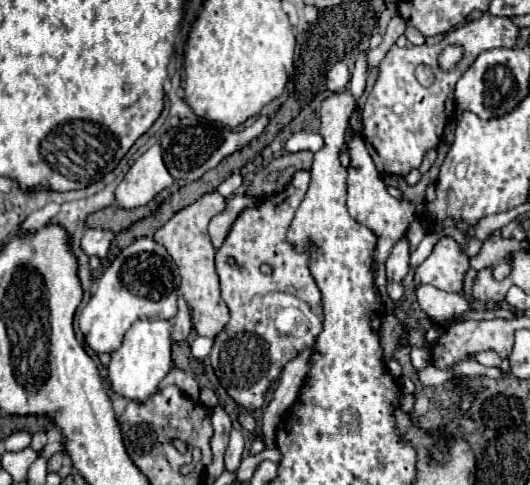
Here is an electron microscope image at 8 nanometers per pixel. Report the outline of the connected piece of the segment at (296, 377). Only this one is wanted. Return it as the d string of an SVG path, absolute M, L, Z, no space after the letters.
M314 347L304 349L282 371L280 385L274 391L274 399L266 407L264 419L262 419L262 439L264 439L266 447L274 447L276 445L276 427L278 427L280 419L290 411L290 407L294 405L294 401L300 395L304 377L310 371L310 357L312 357L312 353L314 353Z

